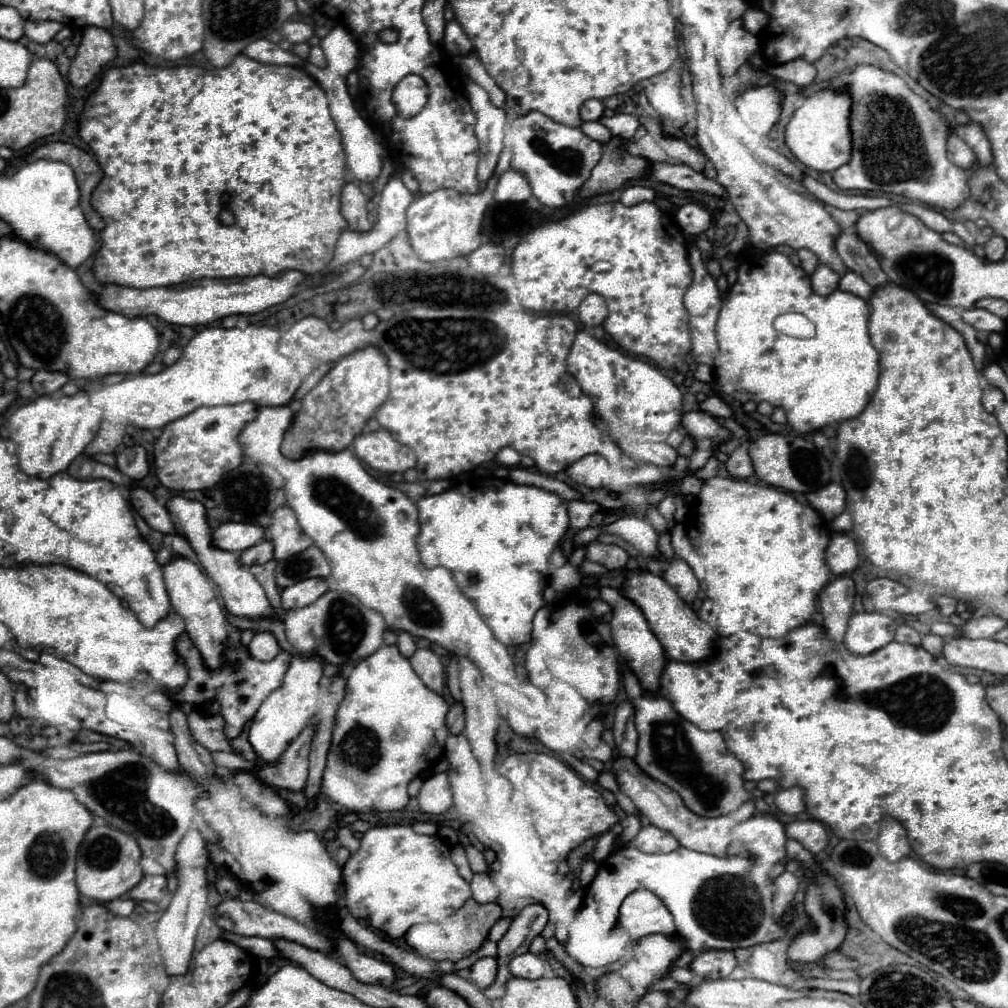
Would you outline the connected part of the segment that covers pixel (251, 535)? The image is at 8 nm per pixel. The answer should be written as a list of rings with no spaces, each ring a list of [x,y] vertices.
[[[225,522],[215,528],[213,544],[221,550],[243,552],[263,538],[263,528],[249,522]]]

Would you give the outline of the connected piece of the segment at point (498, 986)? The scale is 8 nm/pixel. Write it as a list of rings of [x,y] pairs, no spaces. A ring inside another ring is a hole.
[[[529,904],[511,922],[507,934],[497,942],[497,982],[487,988],[487,994],[501,994],[503,984],[511,978],[509,960],[517,954],[525,954],[529,944],[547,924],[547,910],[541,904]]]

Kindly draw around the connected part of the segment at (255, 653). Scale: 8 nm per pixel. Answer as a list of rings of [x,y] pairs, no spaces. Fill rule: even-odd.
[[[261,632],[261,634],[253,636],[251,644],[247,646],[247,652],[255,660],[273,660],[279,654],[279,646],[277,646],[277,640],[273,634]]]

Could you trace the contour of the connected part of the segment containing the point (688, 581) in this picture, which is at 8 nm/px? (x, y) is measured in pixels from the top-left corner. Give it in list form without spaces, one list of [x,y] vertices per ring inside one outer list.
[[[673,558],[663,574],[663,578],[677,590],[677,594],[685,600],[685,602],[693,602],[697,598],[699,592],[699,582],[693,574],[693,570],[689,568],[687,562],[683,562],[681,558]]]

